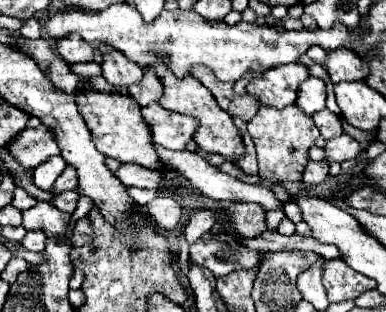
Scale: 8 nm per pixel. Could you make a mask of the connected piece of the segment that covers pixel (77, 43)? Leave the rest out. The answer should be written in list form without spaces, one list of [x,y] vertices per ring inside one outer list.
[[[78,34],[74,36],[66,36],[62,40],[56,42],[56,52],[62,56],[62,60],[66,60],[68,64],[76,64],[76,62],[90,62],[94,58],[94,48],[90,48],[90,44],[86,44]]]

